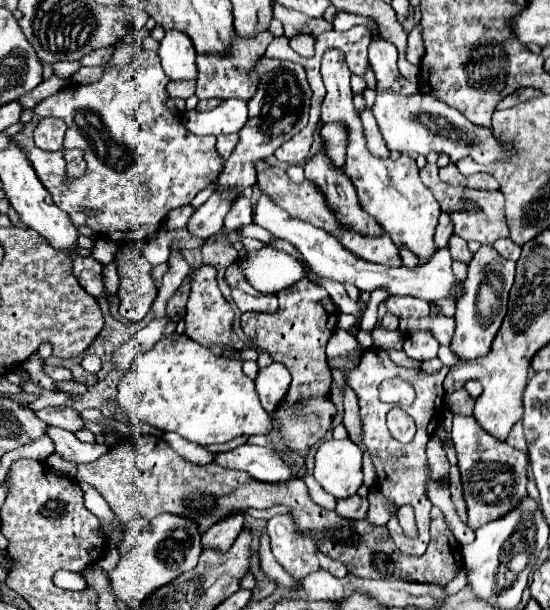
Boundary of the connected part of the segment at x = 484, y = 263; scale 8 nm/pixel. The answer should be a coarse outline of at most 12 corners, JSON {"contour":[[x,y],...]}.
{"contour":[[481,246],[457,298],[449,348],[475,360],[507,312],[515,262]]}

